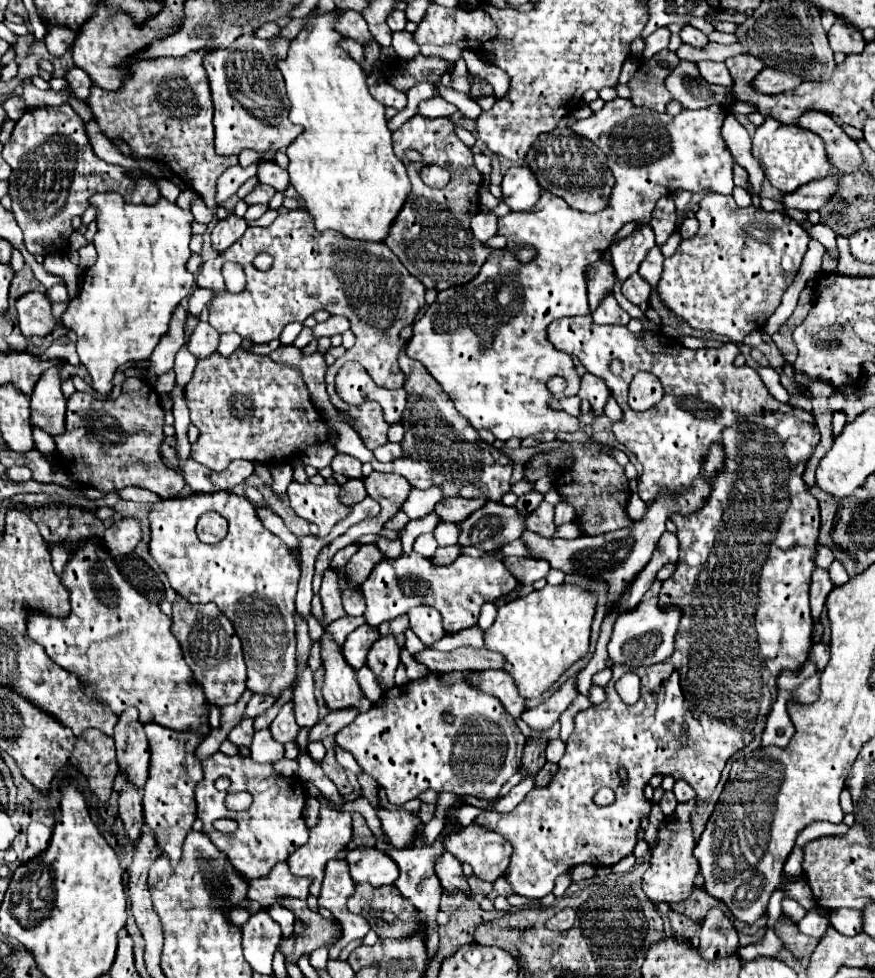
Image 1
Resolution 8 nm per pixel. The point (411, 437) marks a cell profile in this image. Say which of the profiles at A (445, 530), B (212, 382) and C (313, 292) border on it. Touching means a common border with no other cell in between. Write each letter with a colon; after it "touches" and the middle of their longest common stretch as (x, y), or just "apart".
A: apart
B: touches (333, 431)
C: touches (400, 367)

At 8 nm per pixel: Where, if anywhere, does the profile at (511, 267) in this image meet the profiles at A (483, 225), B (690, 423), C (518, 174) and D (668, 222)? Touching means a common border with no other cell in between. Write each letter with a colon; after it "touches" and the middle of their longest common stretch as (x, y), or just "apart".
A: touches (497, 225)
B: touches (558, 319)
C: touches (528, 209)
D: touches (655, 205)

